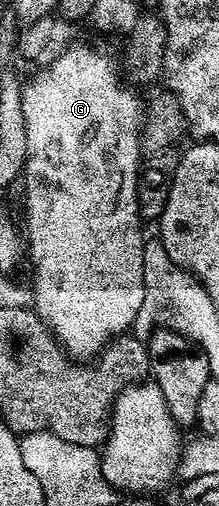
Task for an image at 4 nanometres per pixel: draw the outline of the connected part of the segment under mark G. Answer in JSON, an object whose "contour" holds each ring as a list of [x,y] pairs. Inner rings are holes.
{"contour":[[[81,43],[75,47],[69,47],[62,55],[57,55],[33,80],[29,79],[24,84],[22,89],[22,113],[25,118],[26,129],[26,143],[27,143],[27,157],[25,161],[25,168],[23,170],[23,182],[25,181],[25,227],[23,223],[23,238],[27,244],[27,259],[28,262],[33,262],[33,301],[31,307],[37,312],[37,315],[42,319],[46,327],[49,328],[50,333],[54,336],[58,343],[61,344],[62,350],[65,351],[70,359],[76,361],[89,361],[98,356],[104,349],[105,344],[112,342],[117,335],[124,335],[130,330],[135,321],[135,317],[139,313],[139,309],[143,305],[143,297],[145,296],[145,282],[143,281],[143,253],[145,252],[145,245],[147,242],[146,236],[141,236],[141,226],[143,220],[141,217],[141,210],[137,204],[137,188],[139,186],[139,175],[137,179],[137,162],[141,159],[141,147],[143,148],[143,99],[136,95],[127,84],[121,83],[123,80],[122,72],[119,70],[119,63],[113,59],[108,59],[101,51],[96,51],[93,47],[88,47],[87,44]]]}

